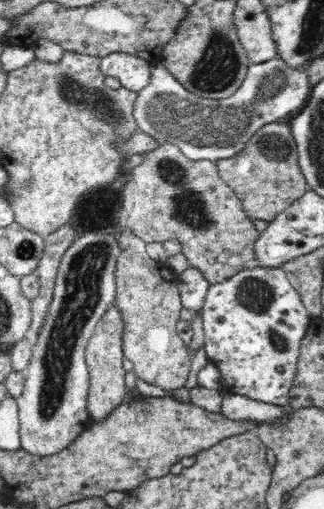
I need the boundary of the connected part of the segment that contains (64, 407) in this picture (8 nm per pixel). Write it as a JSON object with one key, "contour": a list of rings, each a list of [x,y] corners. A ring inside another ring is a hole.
{"contour":[[[86,232],[61,258],[54,296],[33,346],[22,391],[17,396],[22,449],[30,454],[56,454],[69,448],[74,439],[93,426],[87,408],[90,373],[85,350],[98,321],[113,306],[119,252],[118,241],[112,233]]]}

